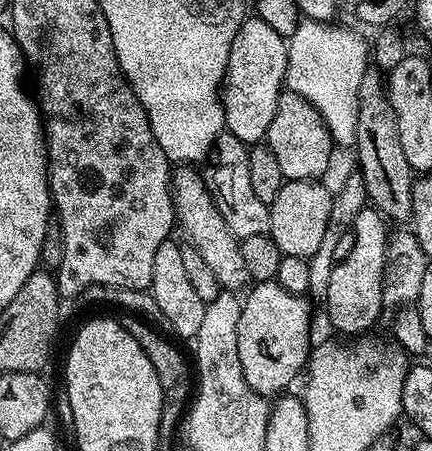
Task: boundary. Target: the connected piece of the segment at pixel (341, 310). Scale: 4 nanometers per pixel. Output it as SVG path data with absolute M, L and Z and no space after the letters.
M367 206L356 214L354 224L355 245L332 274L324 309L335 333L343 332L343 337L358 338L383 315L382 282L385 278L386 250L388 241L387 221L373 206Z

